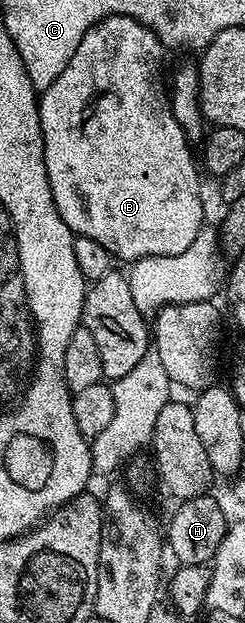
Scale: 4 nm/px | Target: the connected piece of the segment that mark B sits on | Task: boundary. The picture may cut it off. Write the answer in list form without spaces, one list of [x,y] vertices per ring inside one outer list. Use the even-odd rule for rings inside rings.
[[[106,16],[104,20],[97,22],[83,35],[73,58],[69,58],[65,70],[61,70],[61,74],[57,74],[57,82],[49,85],[39,96],[45,170],[49,174],[53,202],[57,206],[61,218],[69,225],[75,236],[93,238],[93,242],[101,242],[101,246],[105,246],[105,250],[109,250],[116,261],[134,262],[150,256],[181,254],[181,250],[189,250],[189,246],[193,246],[197,234],[205,227],[203,196],[199,193],[201,168],[196,157],[195,160],[191,157],[192,145],[181,130],[171,109],[169,92],[165,87],[165,80],[163,84],[163,72],[159,69],[159,59],[163,55],[165,55],[165,49],[159,43],[159,38],[152,28],[146,28],[140,20],[134,20],[131,16]]]

